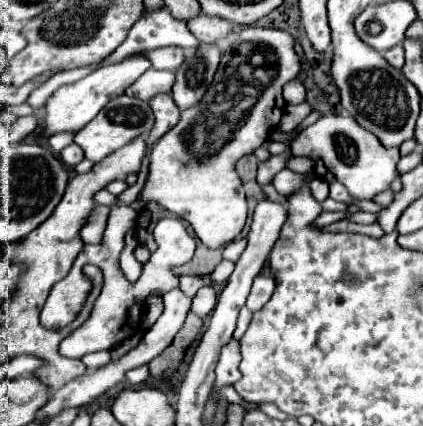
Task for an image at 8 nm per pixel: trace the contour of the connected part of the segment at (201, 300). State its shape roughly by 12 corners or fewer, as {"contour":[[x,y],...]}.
{"contour":[[212,286],[198,290],[192,310],[198,316],[208,316],[216,306]]}

